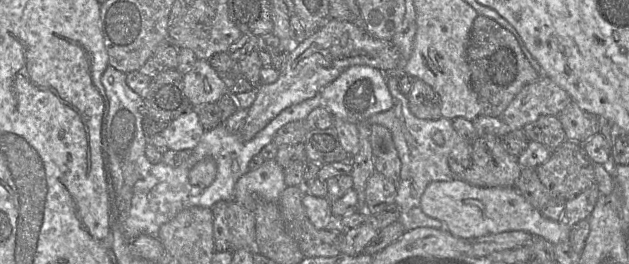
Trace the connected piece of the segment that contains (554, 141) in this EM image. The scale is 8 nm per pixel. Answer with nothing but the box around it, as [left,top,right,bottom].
[522,115,567,152]

